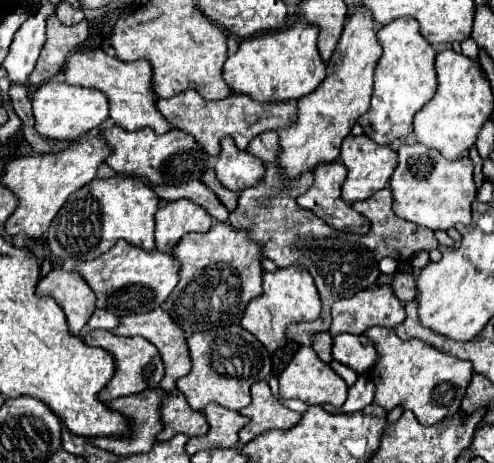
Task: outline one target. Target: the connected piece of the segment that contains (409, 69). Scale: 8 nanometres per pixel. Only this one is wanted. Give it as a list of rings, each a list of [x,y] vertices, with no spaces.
[[[401,17],[383,25],[377,31],[377,39],[383,45],[383,55],[375,69],[375,89],[371,97],[371,107],[359,117],[359,123],[367,137],[379,145],[389,145],[395,139],[405,139],[413,131],[415,113],[433,99],[437,89],[435,69],[429,67],[427,59],[435,59],[435,49],[419,33],[417,21],[413,17]]]

